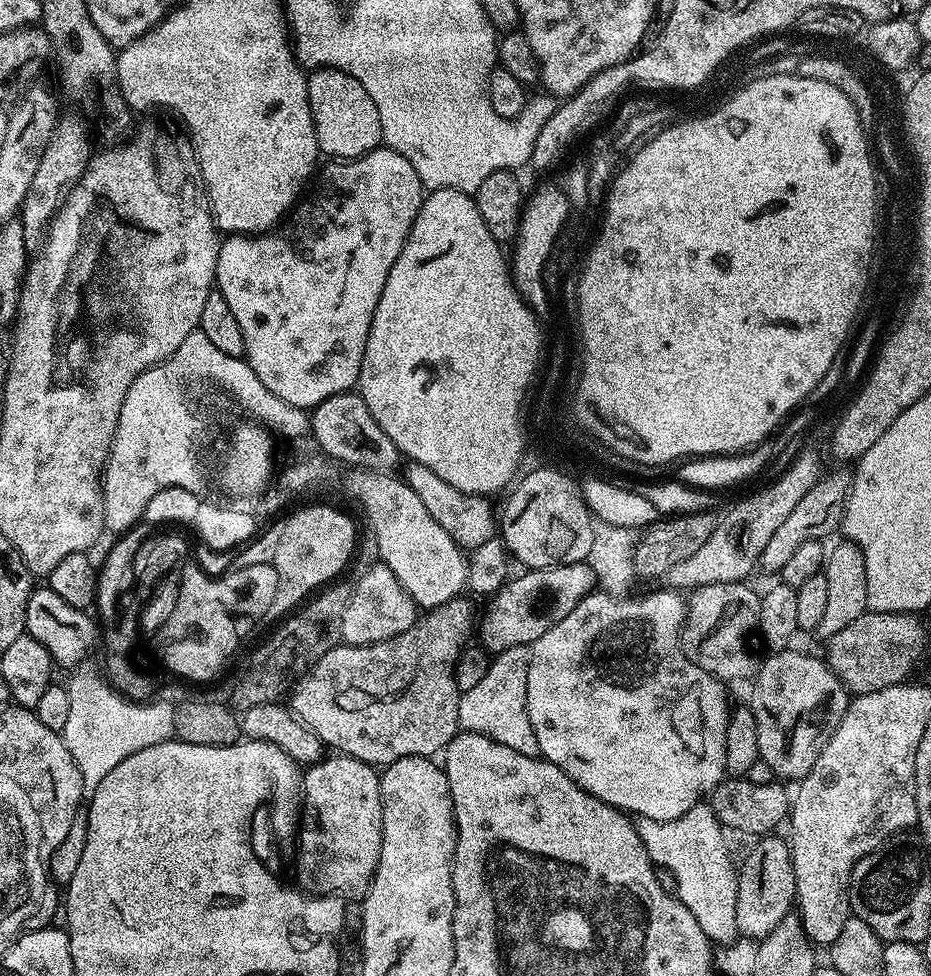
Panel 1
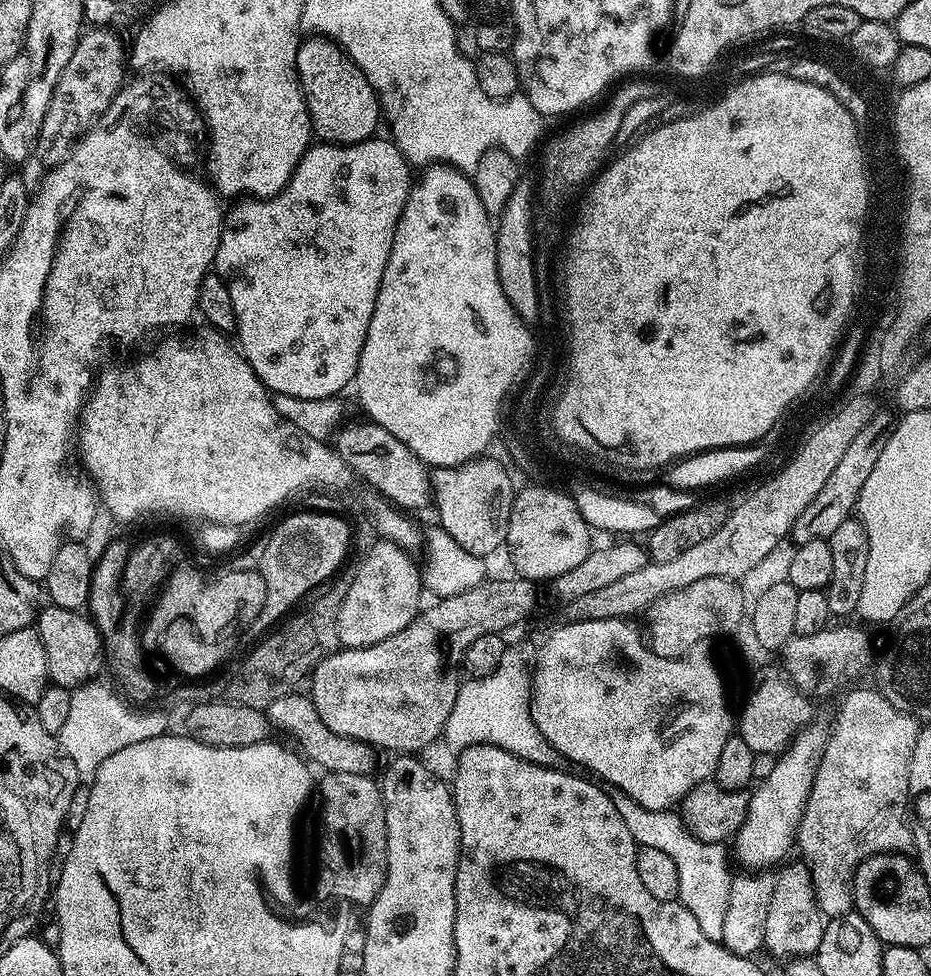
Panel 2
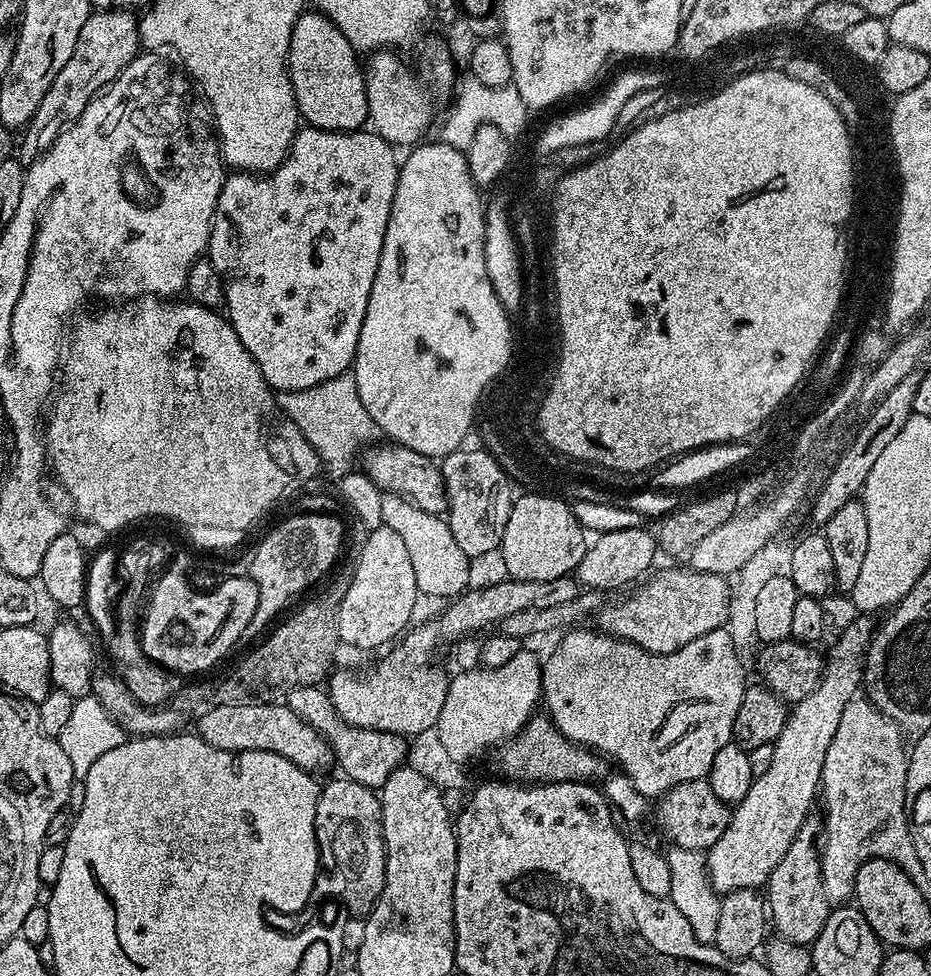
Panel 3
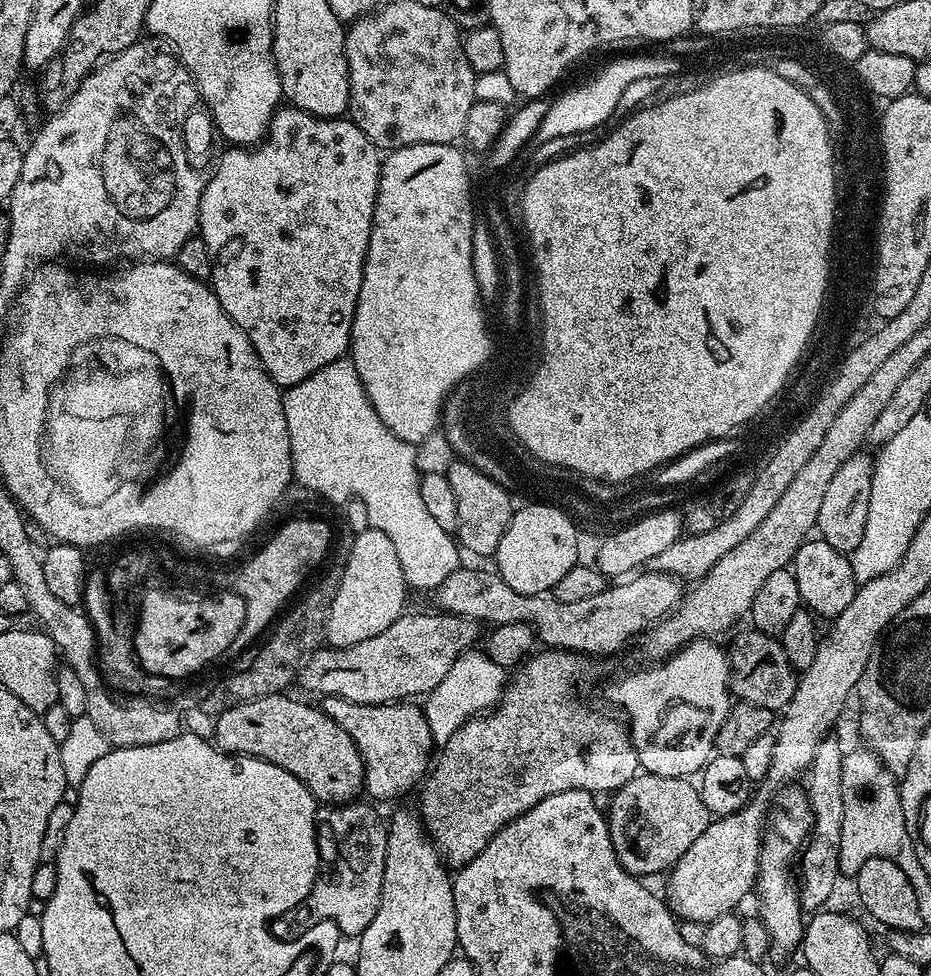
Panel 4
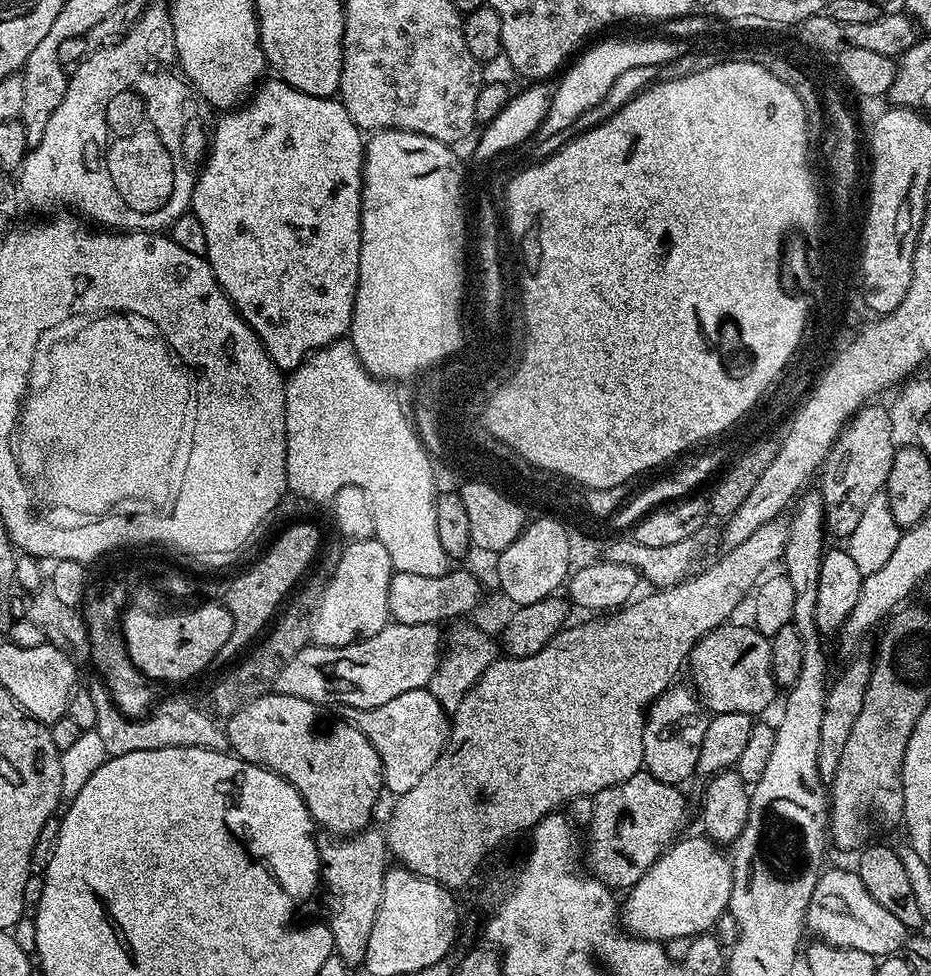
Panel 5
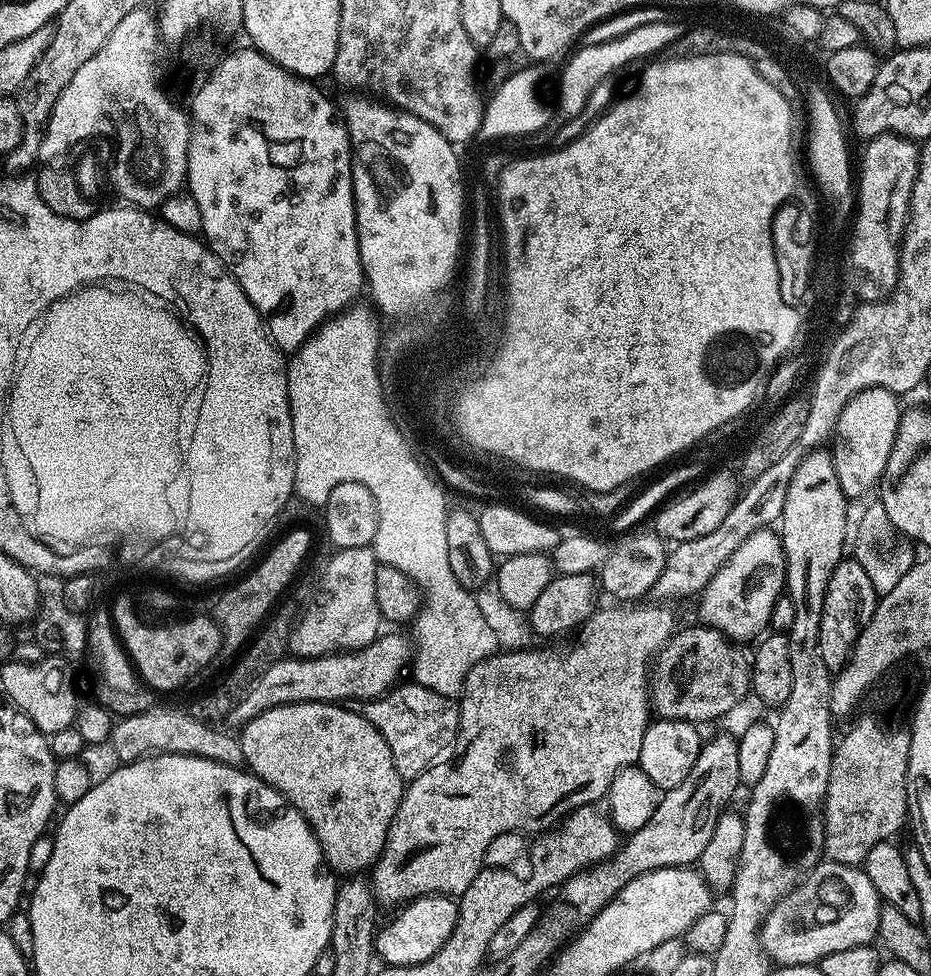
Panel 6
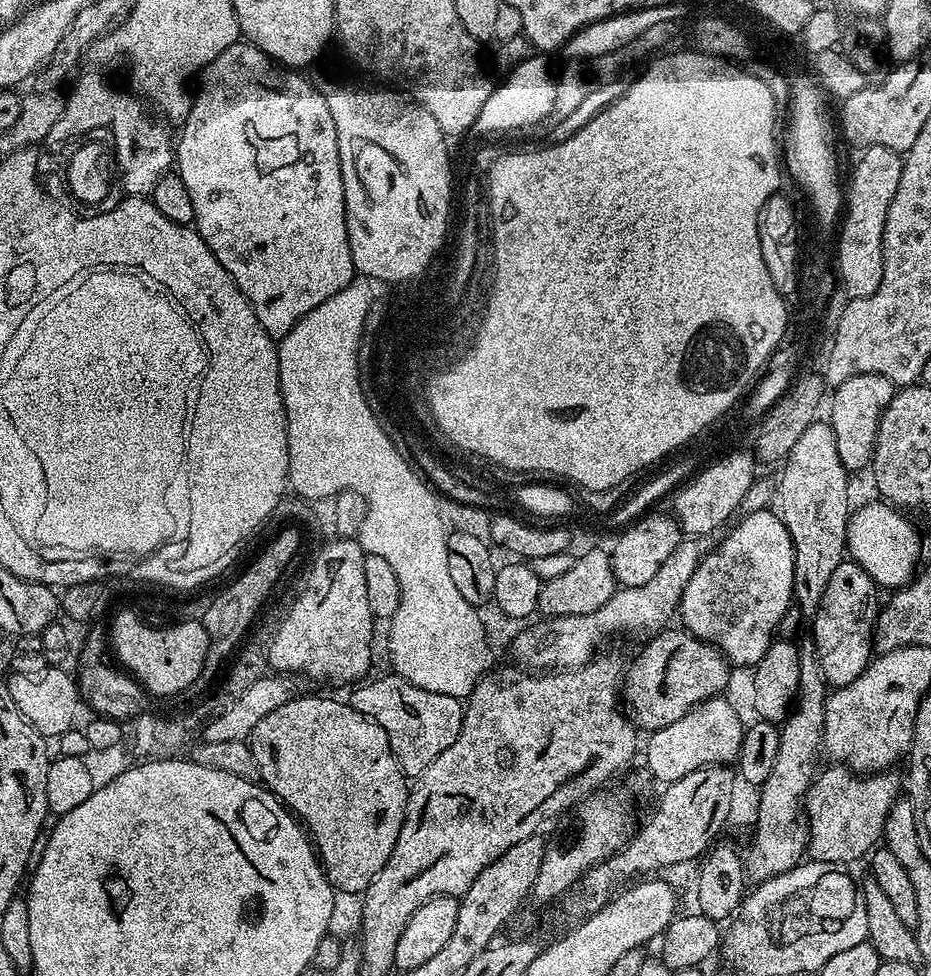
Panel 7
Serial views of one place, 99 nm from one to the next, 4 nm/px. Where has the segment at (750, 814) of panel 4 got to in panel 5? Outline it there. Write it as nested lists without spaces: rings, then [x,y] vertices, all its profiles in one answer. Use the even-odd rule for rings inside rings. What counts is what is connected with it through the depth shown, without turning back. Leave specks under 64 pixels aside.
[[[685,835],[677,839],[627,893],[628,901],[622,904],[622,924],[631,935],[639,936],[642,940],[683,941],[715,929],[720,917],[729,911],[728,903],[732,897],[732,862],[729,853],[721,845],[709,840],[707,835],[699,835]]]

